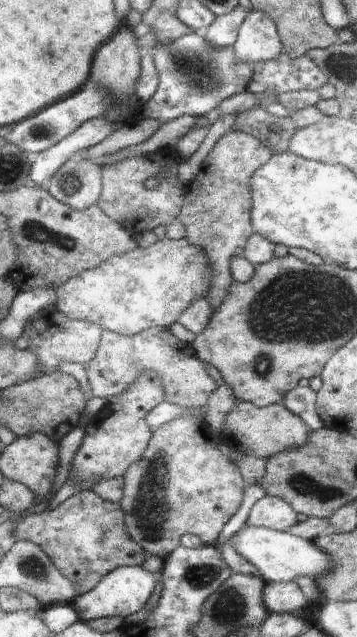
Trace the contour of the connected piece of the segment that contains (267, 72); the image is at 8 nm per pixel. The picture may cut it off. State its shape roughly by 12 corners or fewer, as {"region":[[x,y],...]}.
{"region":[[192,30],[150,52],[142,118],[202,117],[240,92],[316,90],[306,55],[239,60]]}

